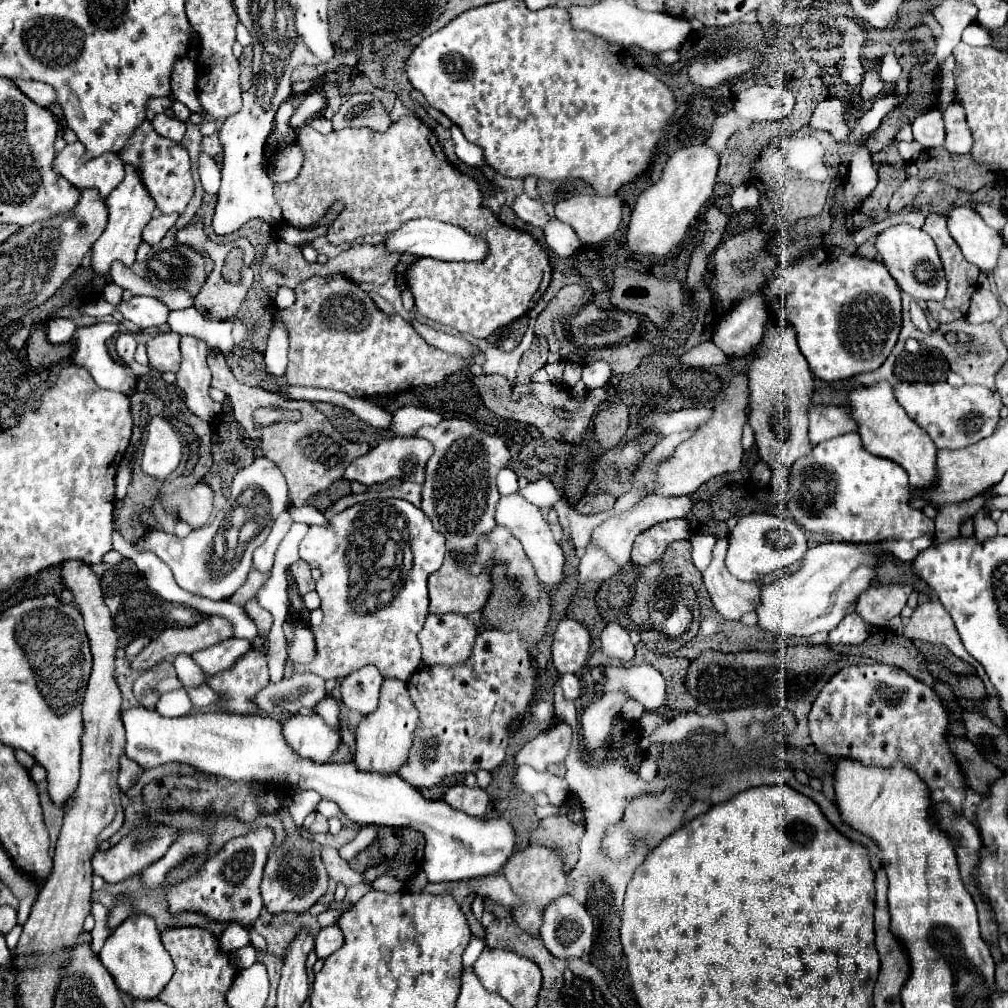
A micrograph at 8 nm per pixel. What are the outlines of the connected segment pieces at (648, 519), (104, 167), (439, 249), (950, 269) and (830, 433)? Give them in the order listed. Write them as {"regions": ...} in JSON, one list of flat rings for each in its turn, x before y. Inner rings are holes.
{"regions":[[[649,495,645,499,641,499,637,505,633,505,629,509,629,513,621,515,621,517,611,517,609,521,605,521,603,525,599,525,591,537,591,541,597,541,597,545,601,545,621,567,625,563,629,563,631,559,631,547,633,541,639,533,647,531,649,527,669,521,669,519,681,519,687,517,693,509,693,495,681,495,681,497,663,497,663,495]],[[79,141,65,145,65,149,55,155,53,171,77,189,97,189,101,199,105,199,123,181,123,161,117,153,105,153,91,161,81,161,83,151,85,149]],[[415,219,405,223,401,229,393,231,385,239,385,245,389,251,411,253,417,257,433,257,441,261,485,261,489,257,489,243,481,235,473,235,453,223,433,219]],[[931,213,923,225,923,231,929,233,937,245,937,251,939,251,939,257,943,261,943,267,945,267,945,277,947,277,947,283,949,283,949,289,947,289,947,295,943,301,939,303,925,303,927,305,927,311,931,313,931,317,937,321,937,323,951,323,951,321,957,321,957,319,963,319,967,315,967,309,969,309,969,299,971,295,975,293,977,289,977,277,979,277,979,267,971,265,965,261,965,257,961,255,961,249,957,247,957,243,953,241,953,237,949,235,947,231,947,223,945,223,945,215,935,215]],[[813,405,808,410,808,420,808,435,813,445,837,437,839,433,857,431,849,411,842,406]]]}

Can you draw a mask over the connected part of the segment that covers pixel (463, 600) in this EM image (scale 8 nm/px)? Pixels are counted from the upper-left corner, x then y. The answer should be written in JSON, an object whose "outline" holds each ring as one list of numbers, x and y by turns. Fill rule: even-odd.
{"outline":[[443,419,435,427,421,427,417,435,435,445,435,453,427,463,421,509,433,521,433,527,447,539,445,563,429,577,429,613,469,615,479,611,491,593,489,571,467,575,467,567,473,563,477,535,485,535,485,531,495,527,495,505,501,497,495,477,509,465,511,455,501,437,489,435,463,419]]}

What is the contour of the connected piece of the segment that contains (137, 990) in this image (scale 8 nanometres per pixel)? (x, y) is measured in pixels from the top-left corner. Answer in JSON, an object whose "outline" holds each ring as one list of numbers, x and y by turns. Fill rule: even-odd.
{"outline":[[141,913,125,919,113,931,113,935,103,945,99,959,105,965,105,969,111,973,117,987,123,993,127,993,131,999,145,999,145,1001,157,999,175,973,175,965,171,961,171,955,165,951,161,943,161,935,155,927,155,921,149,915]]}

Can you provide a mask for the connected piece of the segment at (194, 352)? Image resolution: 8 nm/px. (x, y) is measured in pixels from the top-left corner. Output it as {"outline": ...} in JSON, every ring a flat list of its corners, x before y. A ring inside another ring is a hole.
{"outline":[[183,335,181,337,181,369,177,373,177,385,185,393,187,409,205,423,213,423,223,411,223,405,209,397,211,371,207,367,209,347,205,341]]}

